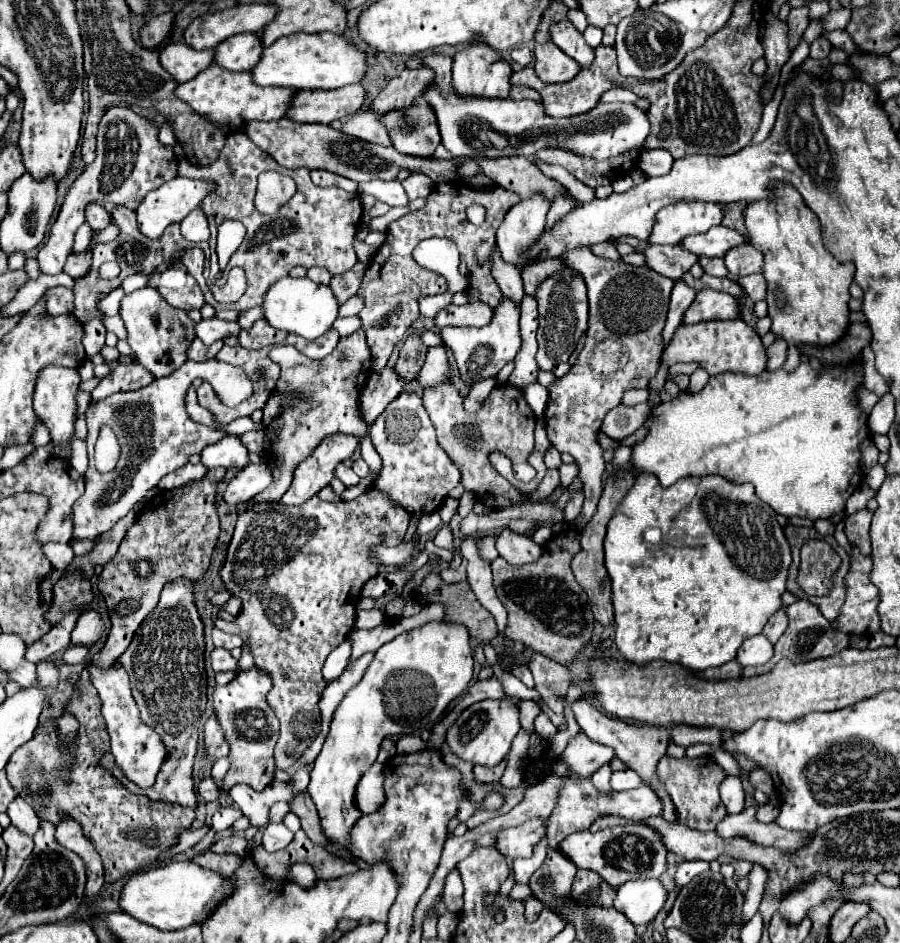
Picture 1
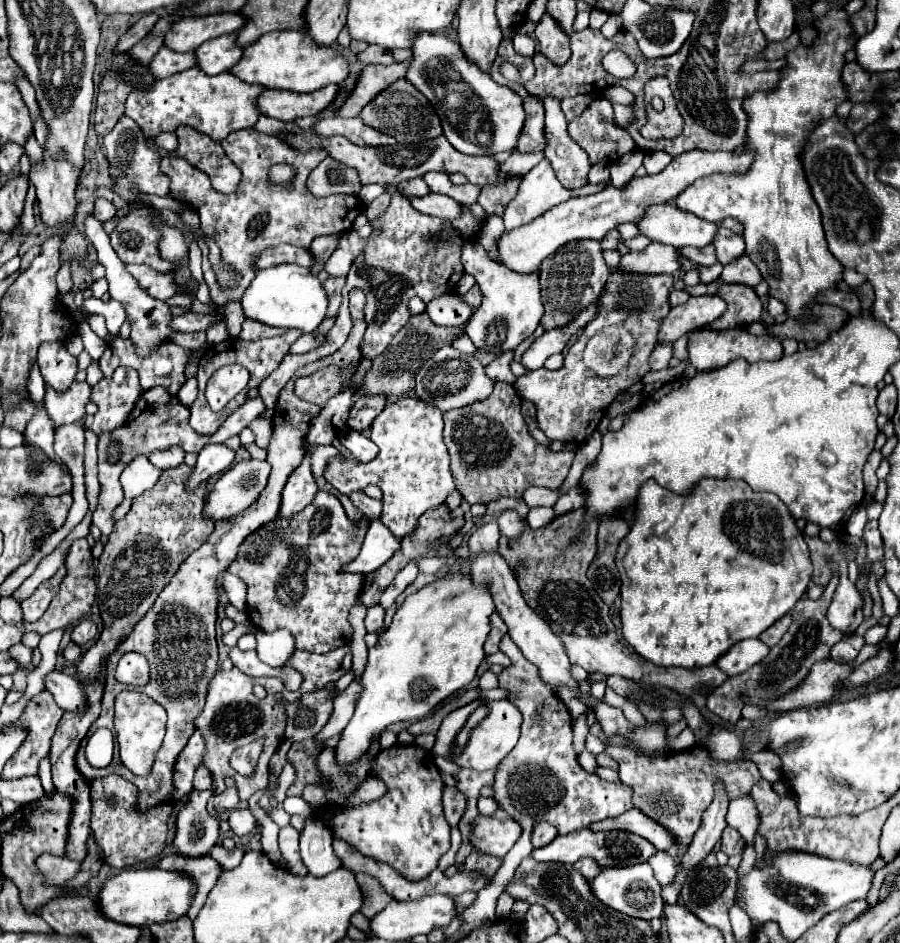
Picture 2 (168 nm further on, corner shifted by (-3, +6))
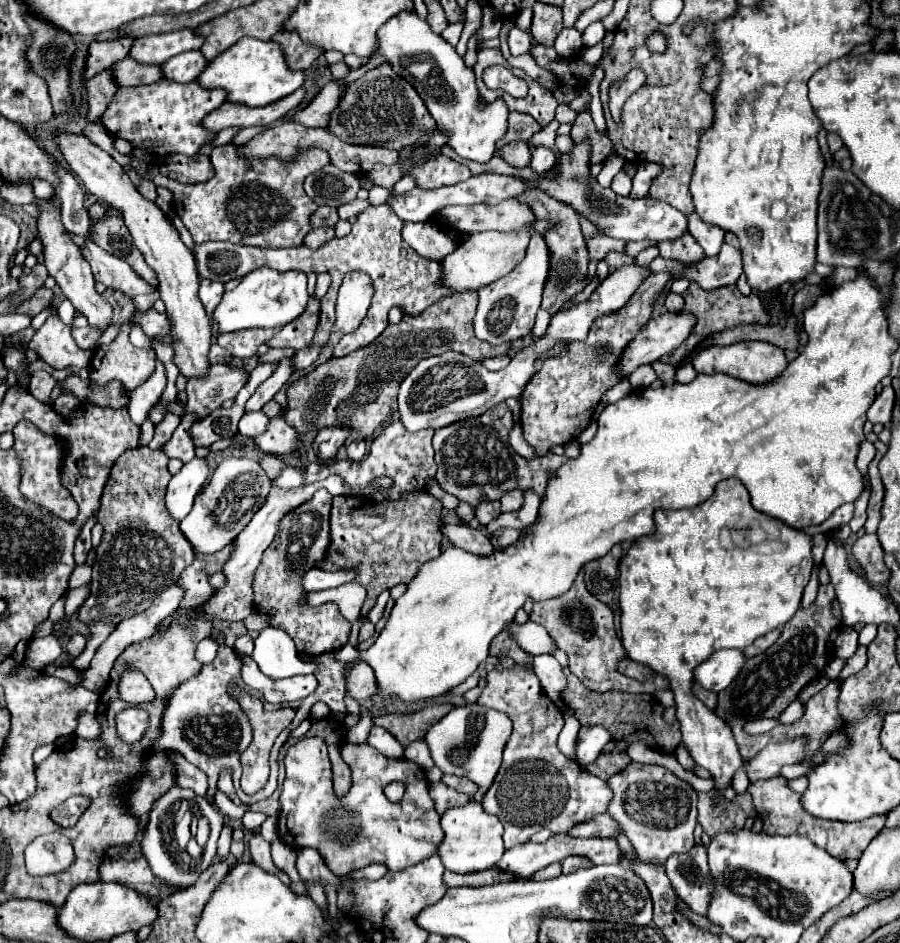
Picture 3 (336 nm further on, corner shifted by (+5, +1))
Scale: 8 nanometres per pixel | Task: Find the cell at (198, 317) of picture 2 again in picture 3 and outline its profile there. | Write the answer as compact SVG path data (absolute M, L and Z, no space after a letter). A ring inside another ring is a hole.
M152 308L152 310L146 310L146 312L134 310L134 314L132 314L130 320L132 320L132 324L140 326L142 332L144 332L146 336L150 336L150 338L154 338L154 336L164 336L164 334L168 334L168 330L170 330L170 324L168 324L168 320L166 320L166 314L158 314L154 308Z

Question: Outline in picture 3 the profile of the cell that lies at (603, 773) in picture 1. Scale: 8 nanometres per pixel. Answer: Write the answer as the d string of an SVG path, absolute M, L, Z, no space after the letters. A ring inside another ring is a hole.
M582 726L574 746L574 758L578 764L588 766L598 758L602 748L610 742L610 732L602 726Z

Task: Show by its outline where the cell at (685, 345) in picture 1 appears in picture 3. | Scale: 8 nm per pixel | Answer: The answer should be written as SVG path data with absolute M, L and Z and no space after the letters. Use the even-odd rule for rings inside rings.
M738 342L738 344L730 344L730 346L710 346L702 352L698 352L692 358L692 364L696 368L696 372L700 374L728 374L734 376L738 380L750 382L750 384L766 384L774 378L778 378L786 366L788 360L784 356L784 350L780 350L778 346L770 346L768 342Z

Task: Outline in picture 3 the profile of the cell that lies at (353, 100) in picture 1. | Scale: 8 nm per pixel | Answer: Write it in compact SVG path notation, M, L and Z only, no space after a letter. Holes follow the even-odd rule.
M298 88L298 92L292 92L290 96L284 96L282 100L276 100L274 104L266 104L262 108L246 108L242 104L224 102L214 112L210 112L202 120L202 124L210 132L220 132L222 128L230 128L230 126L236 126L236 128L268 126L268 124L288 116L288 112L296 110L298 104L302 102L302 98L304 98L304 90Z

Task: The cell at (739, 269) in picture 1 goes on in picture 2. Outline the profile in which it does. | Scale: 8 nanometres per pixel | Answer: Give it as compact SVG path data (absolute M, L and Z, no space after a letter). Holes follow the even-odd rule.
M720 227L720 231L716 233L714 247L716 247L718 261L722 265L726 265L726 263L730 263L730 261L734 261L746 253L746 243L744 243L742 235L736 235L724 227Z

